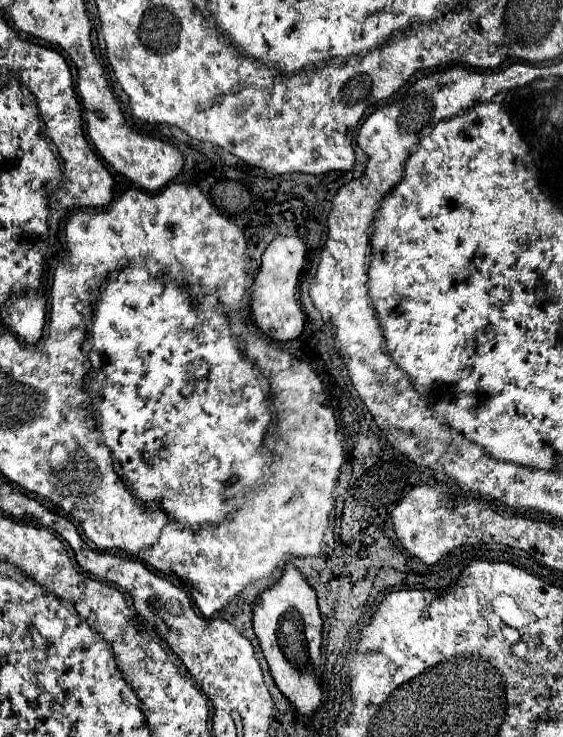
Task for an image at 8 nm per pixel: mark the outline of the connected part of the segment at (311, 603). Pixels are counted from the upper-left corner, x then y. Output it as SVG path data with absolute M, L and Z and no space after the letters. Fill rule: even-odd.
M286 564L282 578L256 598L256 602L252 604L252 622L276 686L296 706L298 714L310 716L318 708L322 698L322 618L316 604L316 592L296 566Z

